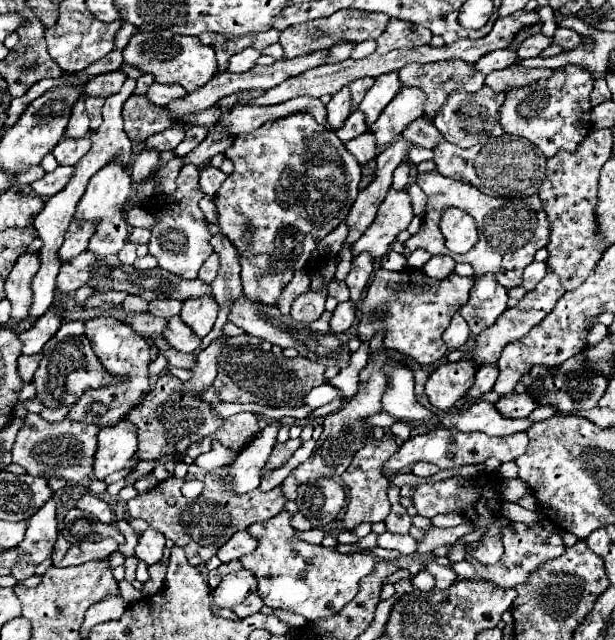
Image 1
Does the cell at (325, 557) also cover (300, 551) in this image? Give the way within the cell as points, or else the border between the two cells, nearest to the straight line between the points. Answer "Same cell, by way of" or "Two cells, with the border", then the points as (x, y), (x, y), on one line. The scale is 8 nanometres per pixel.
Same cell, by way of (313, 551)

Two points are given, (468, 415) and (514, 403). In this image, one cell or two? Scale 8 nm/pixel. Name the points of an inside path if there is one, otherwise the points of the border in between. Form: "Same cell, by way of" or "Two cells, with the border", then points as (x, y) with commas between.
Two cells, with the border (494, 404), (495, 408), (499, 411), (499, 414), (502, 414), (505, 418), (517, 419), (529, 417)

